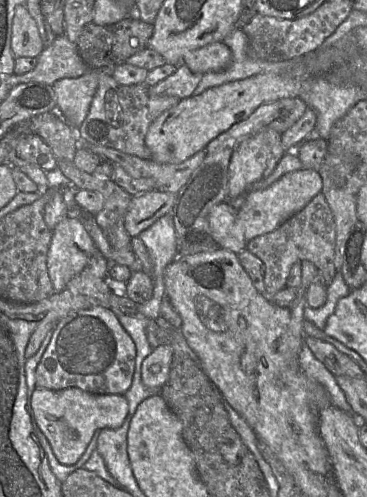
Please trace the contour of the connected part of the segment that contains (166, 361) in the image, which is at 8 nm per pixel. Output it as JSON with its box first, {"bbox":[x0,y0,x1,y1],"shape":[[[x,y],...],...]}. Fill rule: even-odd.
{"bbox":[142,344,174,390],"shape":[[[170,344],[154,348],[142,364],[143,384],[151,390],[161,390],[168,381],[173,357],[174,349]]]}

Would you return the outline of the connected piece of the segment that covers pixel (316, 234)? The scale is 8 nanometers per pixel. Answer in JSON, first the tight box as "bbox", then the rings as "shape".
{"bbox":[247,192,336,298],"shape":[[[322,192],[317,194],[300,212],[293,215],[273,232],[257,236],[247,243],[247,250],[264,264],[265,295],[272,298],[286,287],[293,264],[308,260],[317,270],[317,281],[328,287],[335,274],[336,225],[332,211]]]}

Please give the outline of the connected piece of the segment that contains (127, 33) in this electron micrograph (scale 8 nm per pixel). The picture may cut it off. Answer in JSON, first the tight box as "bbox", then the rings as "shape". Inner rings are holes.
{"bbox":[76,16,153,70],"shape":[[[127,16],[125,19],[107,25],[86,24],[76,41],[79,56],[89,69],[110,70],[113,66],[125,63],[132,55],[147,48],[153,34],[153,24],[144,22],[136,16]]]}

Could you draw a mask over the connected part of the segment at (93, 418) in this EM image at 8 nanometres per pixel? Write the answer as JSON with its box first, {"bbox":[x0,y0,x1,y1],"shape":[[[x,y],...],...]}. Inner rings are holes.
{"bbox":[32,387,128,465],"shape":[[[36,387],[32,409],[37,425],[49,441],[57,460],[74,465],[85,452],[97,430],[120,428],[128,414],[128,401],[123,395],[91,394],[79,388],[48,390]]]}

